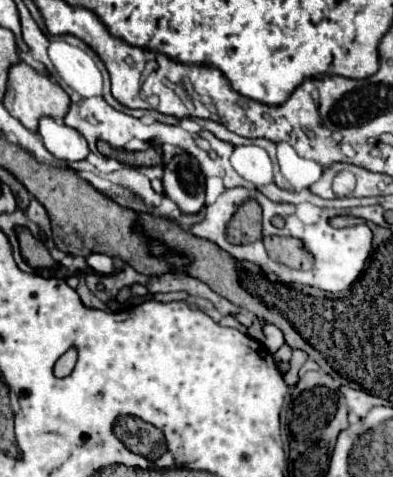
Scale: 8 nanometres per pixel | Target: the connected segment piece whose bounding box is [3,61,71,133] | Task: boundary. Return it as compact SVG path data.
M21 61L9 69L9 83L7 83L7 95L3 99L3 105L17 121L21 121L23 127L27 127L31 133L37 133L39 119L41 117L63 119L69 111L71 99L59 85L55 85L51 77L39 75L35 69L31 69L27 63Z

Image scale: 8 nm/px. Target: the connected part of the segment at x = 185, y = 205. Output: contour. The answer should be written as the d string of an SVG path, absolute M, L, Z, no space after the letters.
M187 153L175 155L165 165L163 189L185 215L195 215L205 205L205 175L197 161Z

